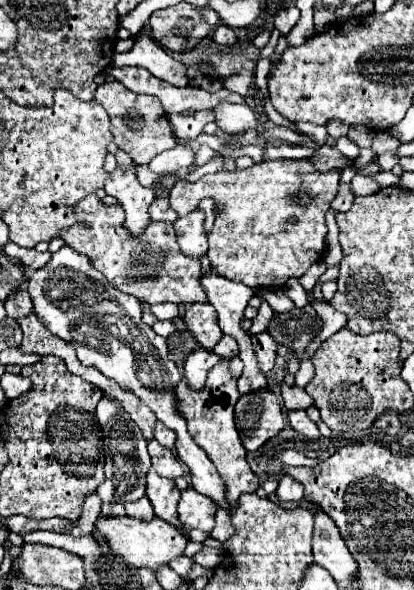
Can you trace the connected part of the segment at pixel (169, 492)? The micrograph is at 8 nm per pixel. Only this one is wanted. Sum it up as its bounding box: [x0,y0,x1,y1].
[147,469,187,535]

